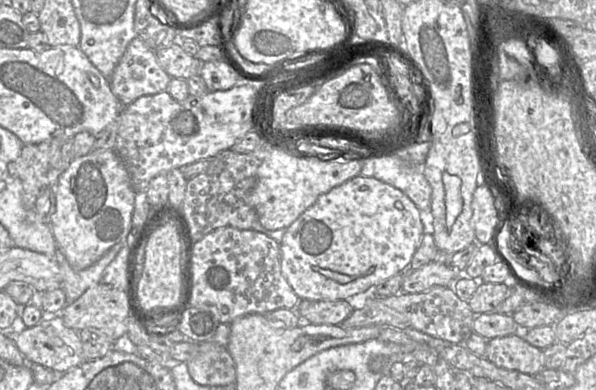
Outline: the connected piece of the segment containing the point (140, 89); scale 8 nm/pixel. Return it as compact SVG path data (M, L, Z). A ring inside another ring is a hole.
M135 37L115 67L110 87L121 106L127 106L141 96L166 91L170 80L159 65L155 51Z

